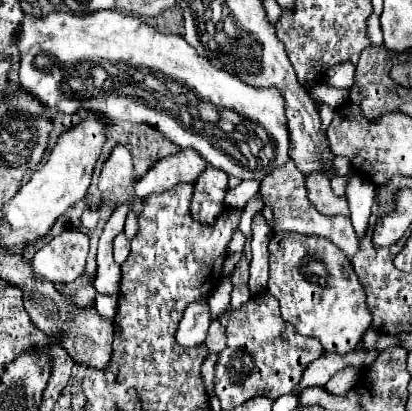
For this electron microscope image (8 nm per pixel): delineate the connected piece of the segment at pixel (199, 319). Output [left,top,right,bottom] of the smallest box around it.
[176,300,210,348]

